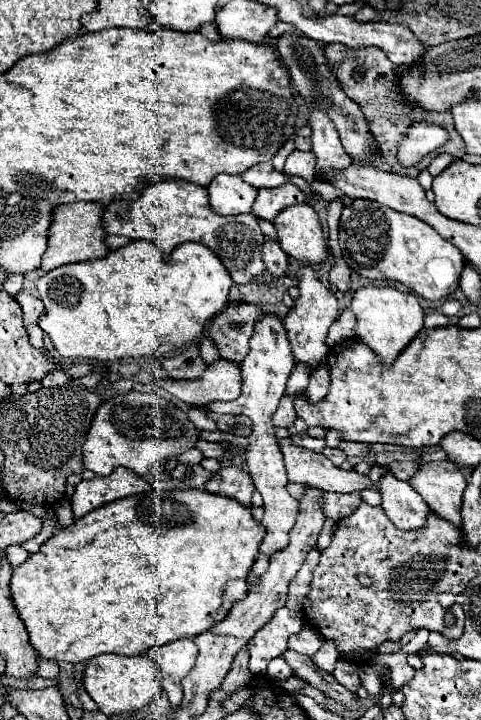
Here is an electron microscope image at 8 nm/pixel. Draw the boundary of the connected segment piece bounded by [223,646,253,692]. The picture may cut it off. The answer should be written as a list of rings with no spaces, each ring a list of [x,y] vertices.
[[[245,646],[245,648],[241,648],[241,652],[235,656],[233,666],[231,666],[231,670],[229,670],[229,674],[227,674],[225,682],[223,682],[223,688],[225,688],[225,690],[235,692],[235,690],[239,690],[239,688],[245,688],[245,684],[251,682],[253,674],[251,674],[249,668],[247,668],[247,660],[249,660],[249,652],[247,652],[247,646]]]

